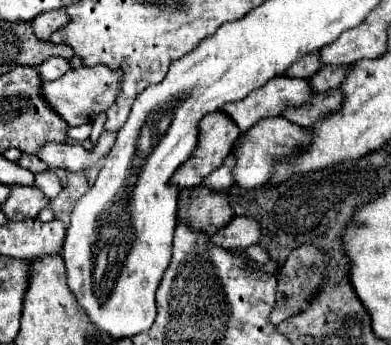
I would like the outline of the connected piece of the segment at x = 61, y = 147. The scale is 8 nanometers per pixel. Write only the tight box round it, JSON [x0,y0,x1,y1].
[38,133,116,171]

